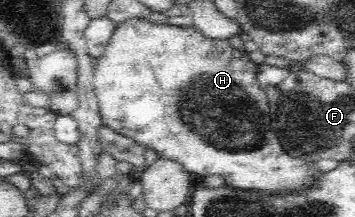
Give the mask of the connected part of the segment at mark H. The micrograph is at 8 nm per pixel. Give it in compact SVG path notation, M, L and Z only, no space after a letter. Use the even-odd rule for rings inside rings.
M143 19L125 21L116 27L110 43L107 44L103 55L94 65L94 94L103 123L113 131L131 138L143 147L151 147L158 157L170 159L181 165L195 179L202 180L208 176L217 175L225 179L224 185L237 189L250 189L261 193L295 193L299 189L311 189L311 184L322 174L315 169L314 163L308 163L301 158L289 156L283 149L277 134L270 129L270 107L264 88L257 81L258 66L249 58L246 51L238 50L229 44L228 40L215 40L204 37L193 27L176 27L166 23L150 23Z

